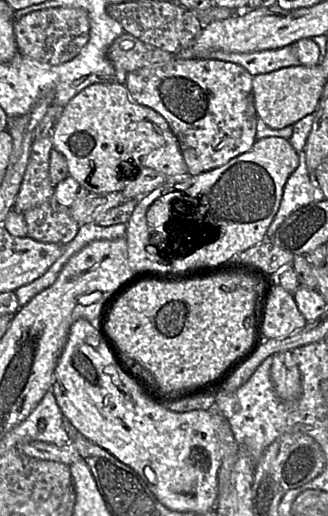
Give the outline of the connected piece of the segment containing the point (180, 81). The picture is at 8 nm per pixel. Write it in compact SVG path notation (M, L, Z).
M173 59L126 73L131 99L158 112L175 135L192 176L248 152L256 142L253 76L242 66L217 59Z

